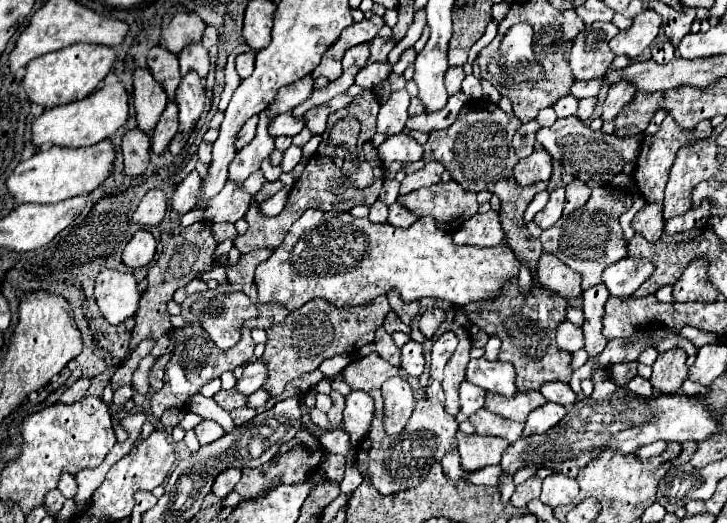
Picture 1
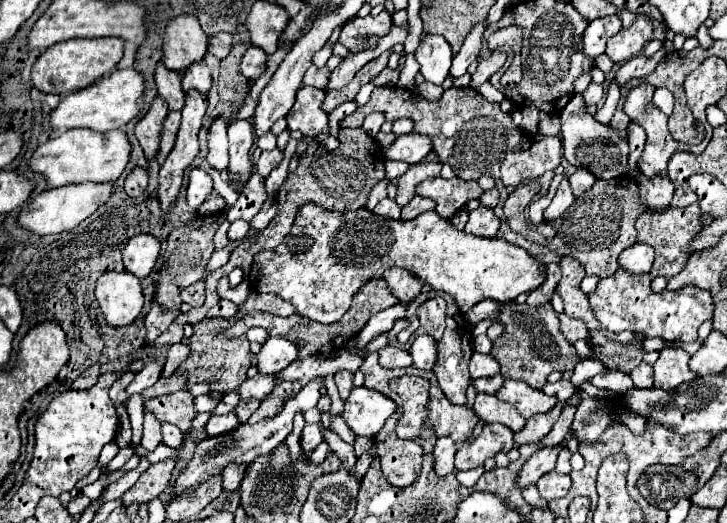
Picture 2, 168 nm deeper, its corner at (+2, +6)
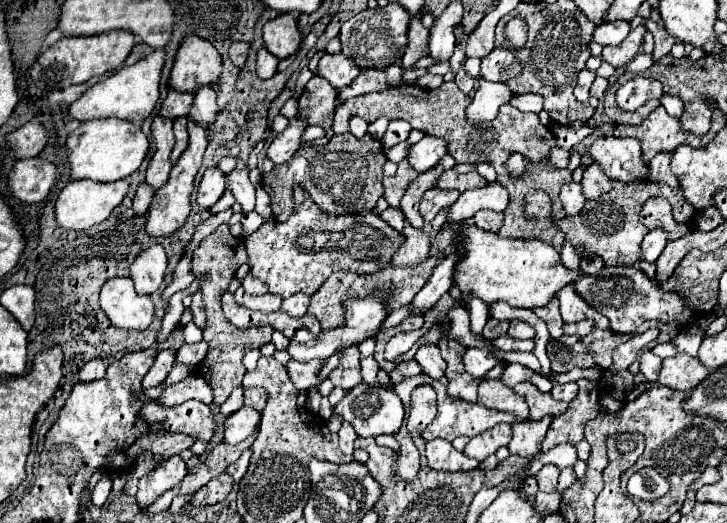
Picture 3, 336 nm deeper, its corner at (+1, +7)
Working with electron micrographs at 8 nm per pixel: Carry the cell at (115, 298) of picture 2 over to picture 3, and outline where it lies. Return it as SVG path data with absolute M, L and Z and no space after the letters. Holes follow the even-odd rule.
M129 277L109 279L99 293L99 303L115 327L143 331L153 319L153 303L133 289Z

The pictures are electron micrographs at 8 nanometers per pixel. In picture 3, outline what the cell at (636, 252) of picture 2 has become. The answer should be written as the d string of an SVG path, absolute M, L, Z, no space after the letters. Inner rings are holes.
M649 231L641 243L641 261L655 263L667 245L667 235L663 231Z

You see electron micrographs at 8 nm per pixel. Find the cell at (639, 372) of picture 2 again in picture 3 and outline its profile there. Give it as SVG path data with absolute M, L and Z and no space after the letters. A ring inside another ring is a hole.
M643 351L639 359L639 373L645 377L645 383L655 383L659 377L661 369L661 359L655 357L651 351Z

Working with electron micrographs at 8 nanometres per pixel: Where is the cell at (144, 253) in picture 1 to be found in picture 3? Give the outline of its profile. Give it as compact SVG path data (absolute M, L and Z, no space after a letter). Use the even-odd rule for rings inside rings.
M161 243L141 251L131 263L131 279L135 283L135 291L139 291L139 295L151 295L161 285L165 269L167 255Z

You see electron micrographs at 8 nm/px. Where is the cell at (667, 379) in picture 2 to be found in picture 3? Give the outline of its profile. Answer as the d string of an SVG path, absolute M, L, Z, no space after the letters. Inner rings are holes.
M679 353L663 359L659 383L677 391L691 391L691 387L697 387L697 383L707 375L709 371L695 357Z

